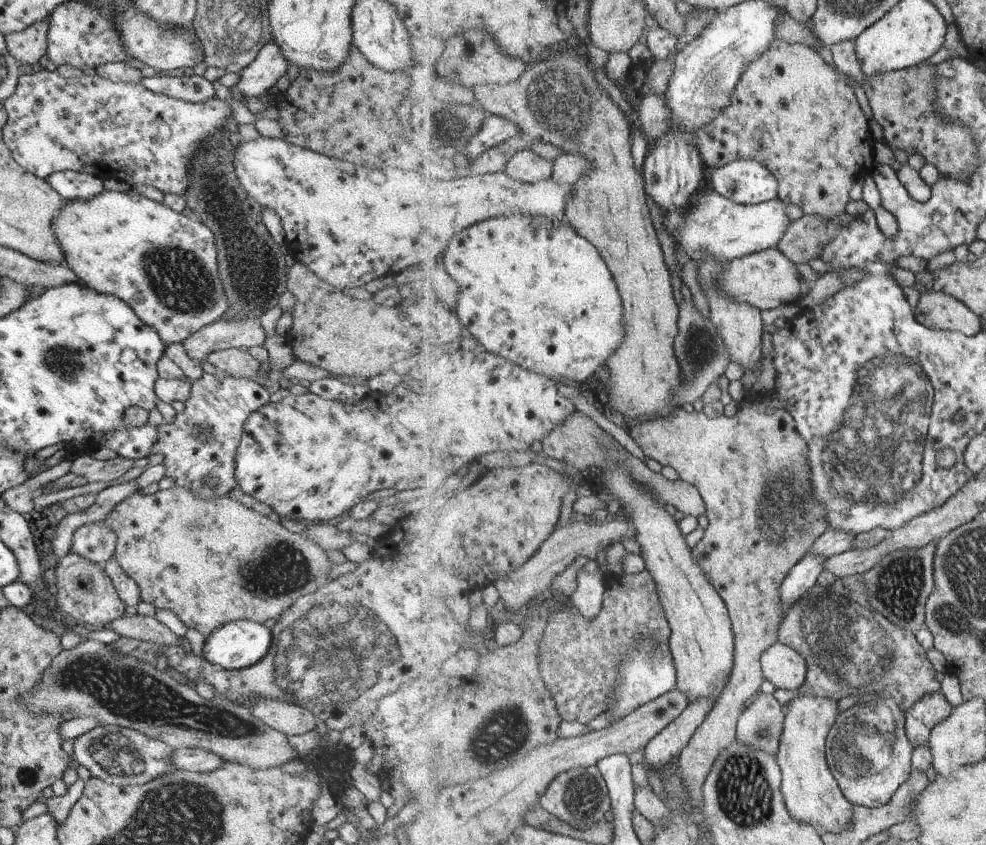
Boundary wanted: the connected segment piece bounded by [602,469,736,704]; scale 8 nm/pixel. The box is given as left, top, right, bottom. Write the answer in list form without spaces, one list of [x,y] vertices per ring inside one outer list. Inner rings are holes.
[[[618,469],[617,471],[602,471],[603,475],[603,483],[605,484],[605,489],[609,491],[612,496],[615,496],[621,502],[624,507],[623,512],[625,512],[622,517],[629,518],[631,522],[634,524],[634,529],[636,530],[636,542],[643,546],[643,560],[645,562],[645,568],[649,569],[651,574],[654,576],[655,582],[659,585],[659,592],[663,599],[663,606],[665,608],[666,617],[669,620],[669,625],[672,628],[672,637],[670,638],[670,650],[672,651],[672,655],[674,656],[674,661],[677,669],[678,681],[676,684],[676,688],[679,689],[682,693],[687,695],[690,704],[700,701],[701,699],[717,699],[715,700],[715,704],[717,704],[720,696],[725,692],[726,688],[729,686],[730,676],[733,675],[734,672],[734,664],[736,661],[736,650],[734,647],[734,629],[732,624],[732,618],[730,617],[730,612],[728,611],[727,605],[724,603],[723,597],[717,592],[717,589],[710,583],[710,579],[705,574],[705,571],[699,566],[698,561],[695,560],[693,556],[692,549],[687,546],[687,542],[685,542],[685,535],[682,533],[680,529],[679,522],[675,521],[675,518],[662,508],[663,502],[660,501],[655,502],[654,499],[657,499],[655,494],[651,492],[648,488],[645,488],[641,483],[638,483],[631,475],[625,473]]]

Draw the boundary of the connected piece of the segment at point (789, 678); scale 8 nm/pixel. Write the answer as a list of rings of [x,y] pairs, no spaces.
[[[778,640],[763,653],[762,669],[776,688],[797,692],[806,682],[808,662],[799,651]]]

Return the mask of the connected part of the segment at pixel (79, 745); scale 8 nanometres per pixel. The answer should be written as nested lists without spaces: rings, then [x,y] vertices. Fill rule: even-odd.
[[[98,725],[95,728],[91,728],[88,732],[77,736],[73,740],[73,752],[71,754],[71,760],[74,763],[80,764],[83,768],[86,768],[91,776],[99,778],[103,782],[115,785],[139,785],[161,776],[161,774],[168,774],[173,771],[171,768],[171,752],[173,749],[169,748],[167,744],[159,742],[159,740],[153,740],[137,732],[137,730],[119,728],[113,725]]]

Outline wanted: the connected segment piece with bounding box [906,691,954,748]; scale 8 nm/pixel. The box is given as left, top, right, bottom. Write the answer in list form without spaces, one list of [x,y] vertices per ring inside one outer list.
[[[940,691],[927,694],[915,703],[906,712],[906,733],[915,748],[929,745],[934,729],[947,720],[953,711],[954,707]]]

